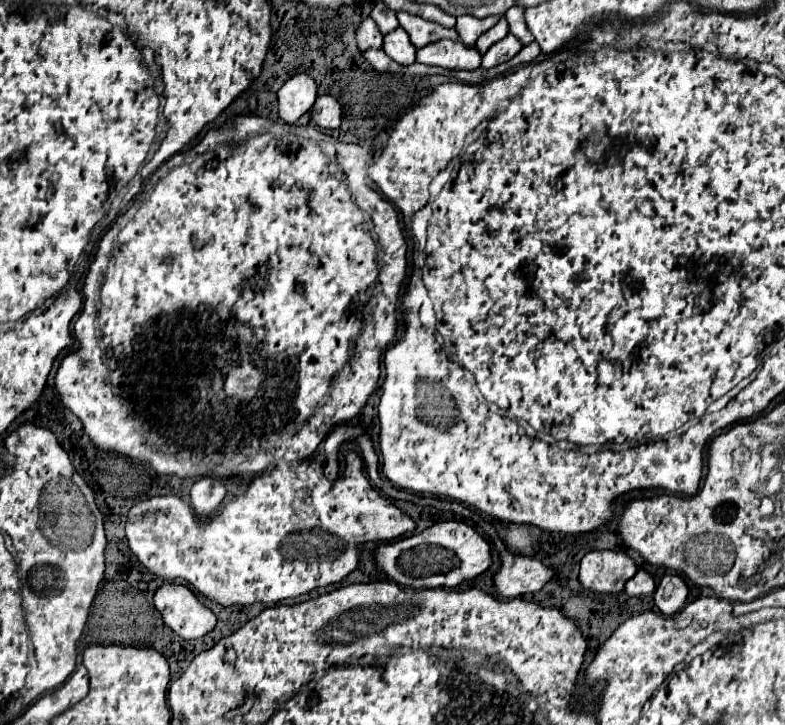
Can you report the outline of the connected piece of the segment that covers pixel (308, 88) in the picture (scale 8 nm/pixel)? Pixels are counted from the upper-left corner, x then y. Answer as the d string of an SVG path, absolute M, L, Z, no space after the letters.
M298 73L282 85L278 91L278 115L284 123L296 123L304 113L310 111L318 93L312 77Z

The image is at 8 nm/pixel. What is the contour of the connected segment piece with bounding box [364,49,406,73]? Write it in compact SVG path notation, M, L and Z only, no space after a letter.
M370 49L364 53L364 57L368 59L370 65L374 65L378 71L390 71L390 73L400 73L404 71L406 65L400 65L400 63L394 63L382 49Z

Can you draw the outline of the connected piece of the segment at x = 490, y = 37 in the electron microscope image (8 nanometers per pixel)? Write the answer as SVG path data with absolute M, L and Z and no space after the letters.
M502 17L492 29L488 29L488 31L476 41L476 49L478 49L480 53L486 53L496 41L504 39L506 35L508 35L508 21Z

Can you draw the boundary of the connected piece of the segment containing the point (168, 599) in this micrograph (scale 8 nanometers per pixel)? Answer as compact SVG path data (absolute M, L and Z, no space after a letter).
M162 585L154 595L154 605L164 623L184 639L204 637L216 627L216 615L184 585Z

